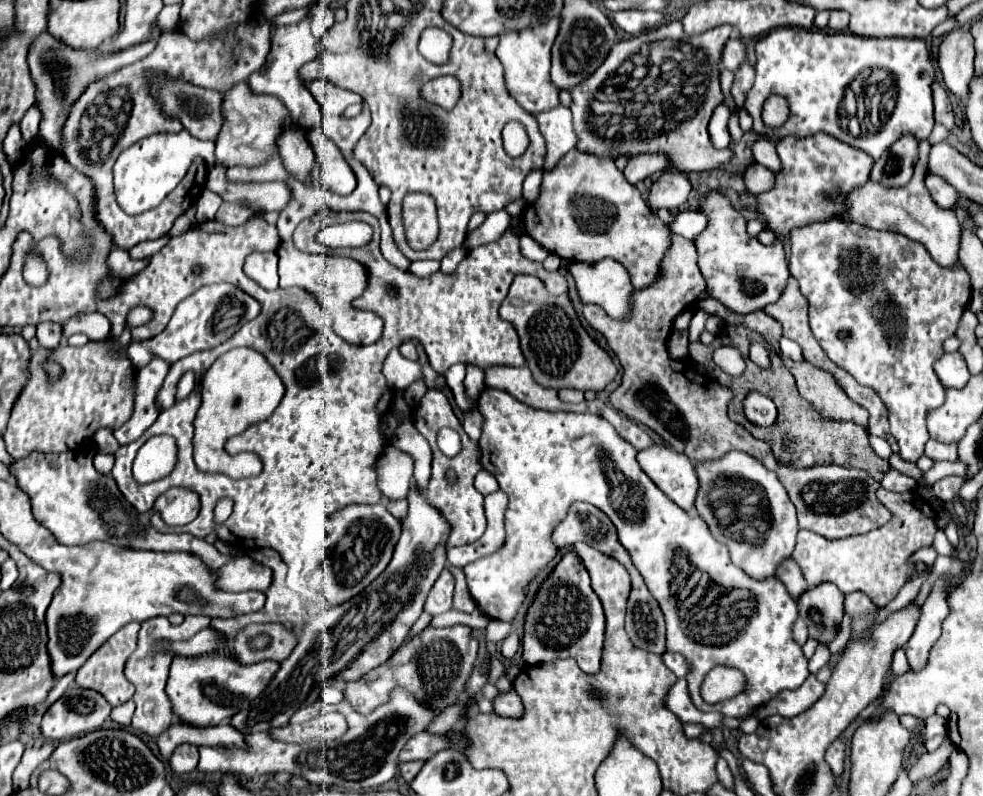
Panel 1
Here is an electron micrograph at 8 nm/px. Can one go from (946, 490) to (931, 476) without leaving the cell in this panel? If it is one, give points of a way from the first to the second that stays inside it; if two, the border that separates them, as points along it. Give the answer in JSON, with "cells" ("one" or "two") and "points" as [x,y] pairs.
{"cells":"two","points":[[932,488],[932,486],[938,480],[941,480],[948,476],[956,475],[962,477],[963,479],[966,479]]}

